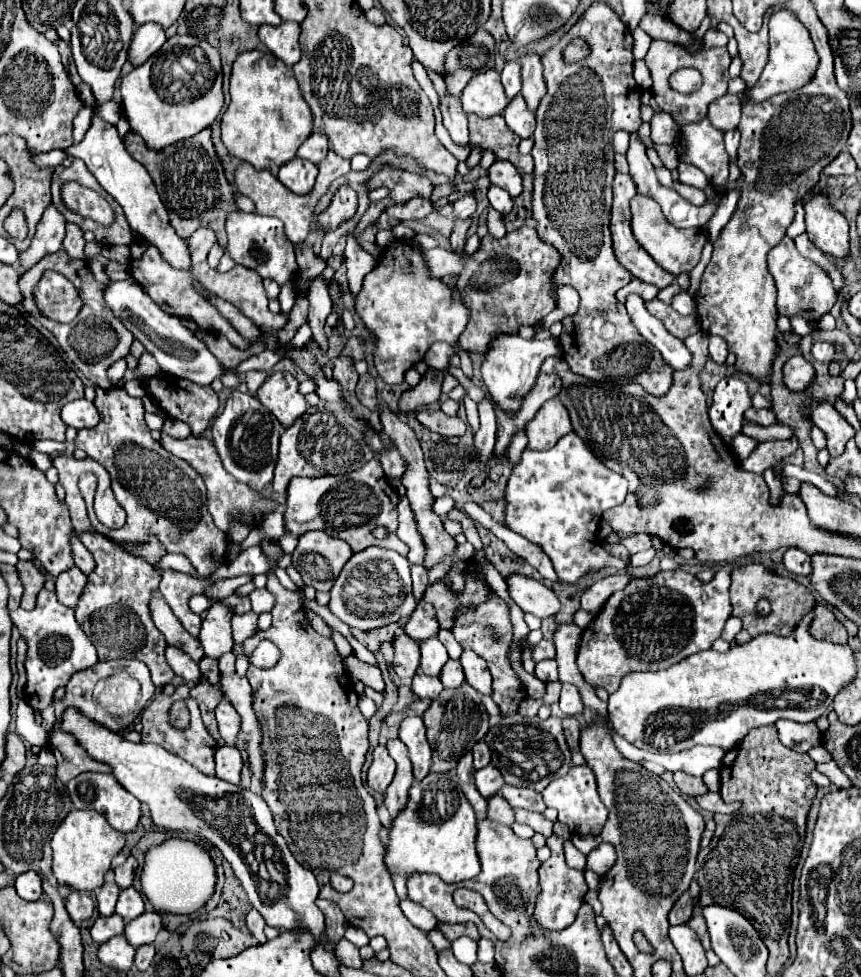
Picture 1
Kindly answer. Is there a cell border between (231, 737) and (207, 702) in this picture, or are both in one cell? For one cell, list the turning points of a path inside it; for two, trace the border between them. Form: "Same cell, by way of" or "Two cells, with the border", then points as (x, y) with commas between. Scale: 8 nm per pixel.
Two cells, with the border (224, 744), (224, 739), (221, 737), (221, 734), (218, 730), (215, 709), (219, 706), (219, 703), (225, 698)

